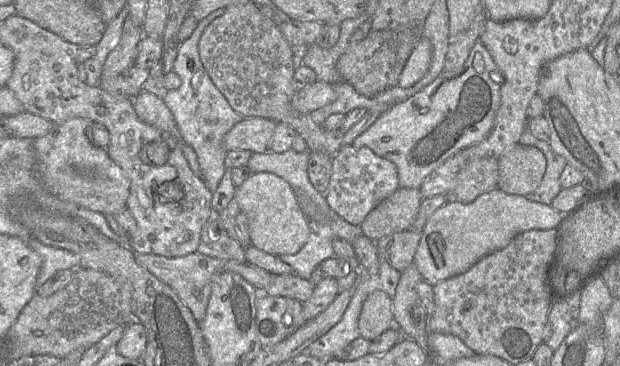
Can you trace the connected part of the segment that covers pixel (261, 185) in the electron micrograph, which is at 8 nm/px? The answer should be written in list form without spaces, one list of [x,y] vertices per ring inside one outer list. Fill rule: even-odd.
[[[267,172],[246,179],[234,194],[240,210],[247,218],[251,245],[268,254],[296,254],[309,238],[309,220],[303,214],[290,184]]]

